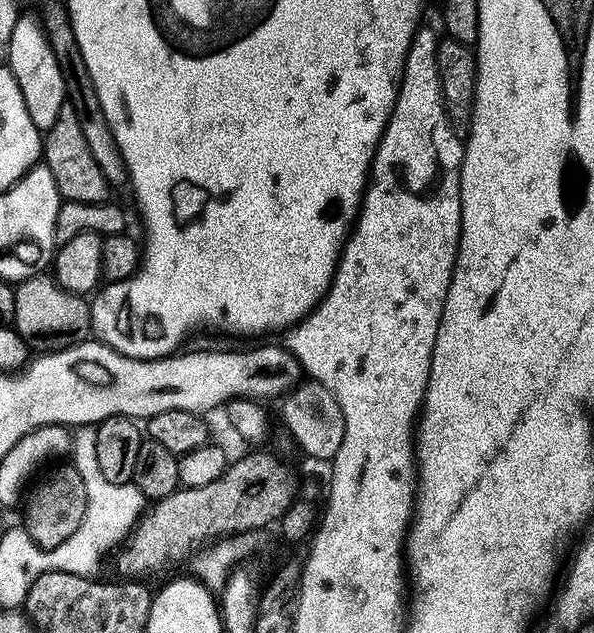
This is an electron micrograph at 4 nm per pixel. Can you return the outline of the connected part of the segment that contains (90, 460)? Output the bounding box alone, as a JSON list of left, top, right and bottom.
[71,427,145,534]

